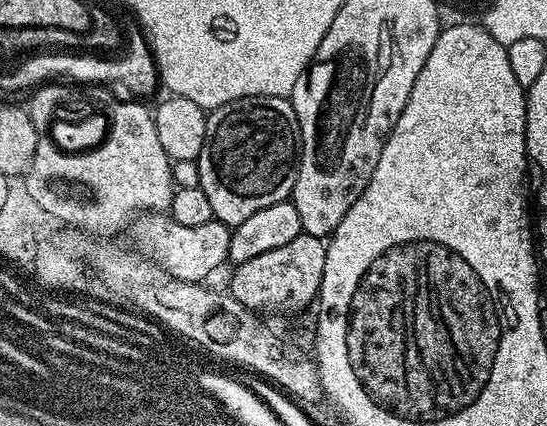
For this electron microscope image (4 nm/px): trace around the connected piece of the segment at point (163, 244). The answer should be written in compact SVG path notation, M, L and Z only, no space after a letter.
M149 214L140 221L139 236L141 240L145 239L146 246L154 253L149 252L156 257L168 275L183 282L198 283L208 281L208 276L221 263L229 260L233 234L230 225L220 224L217 220L203 226L179 226L179 222L175 222L168 214Z

